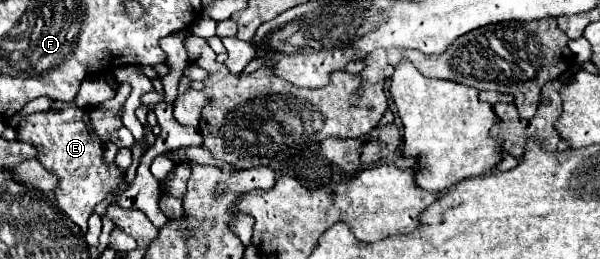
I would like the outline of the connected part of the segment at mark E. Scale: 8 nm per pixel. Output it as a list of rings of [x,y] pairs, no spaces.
[[[54,100],[48,112],[36,112],[22,118],[16,128],[16,140],[28,142],[38,150],[36,158],[58,178],[54,198],[60,210],[68,214],[82,232],[86,232],[86,220],[98,202],[108,194],[112,194],[112,202],[118,202],[120,194],[128,188],[126,172],[104,160],[104,142],[98,140],[98,134],[92,128],[90,108],[82,108],[76,102]]]

